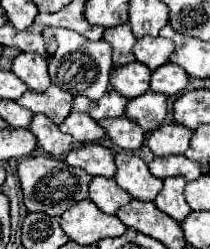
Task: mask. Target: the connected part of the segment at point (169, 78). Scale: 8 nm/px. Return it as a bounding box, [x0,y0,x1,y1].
[151,64,187,96]

